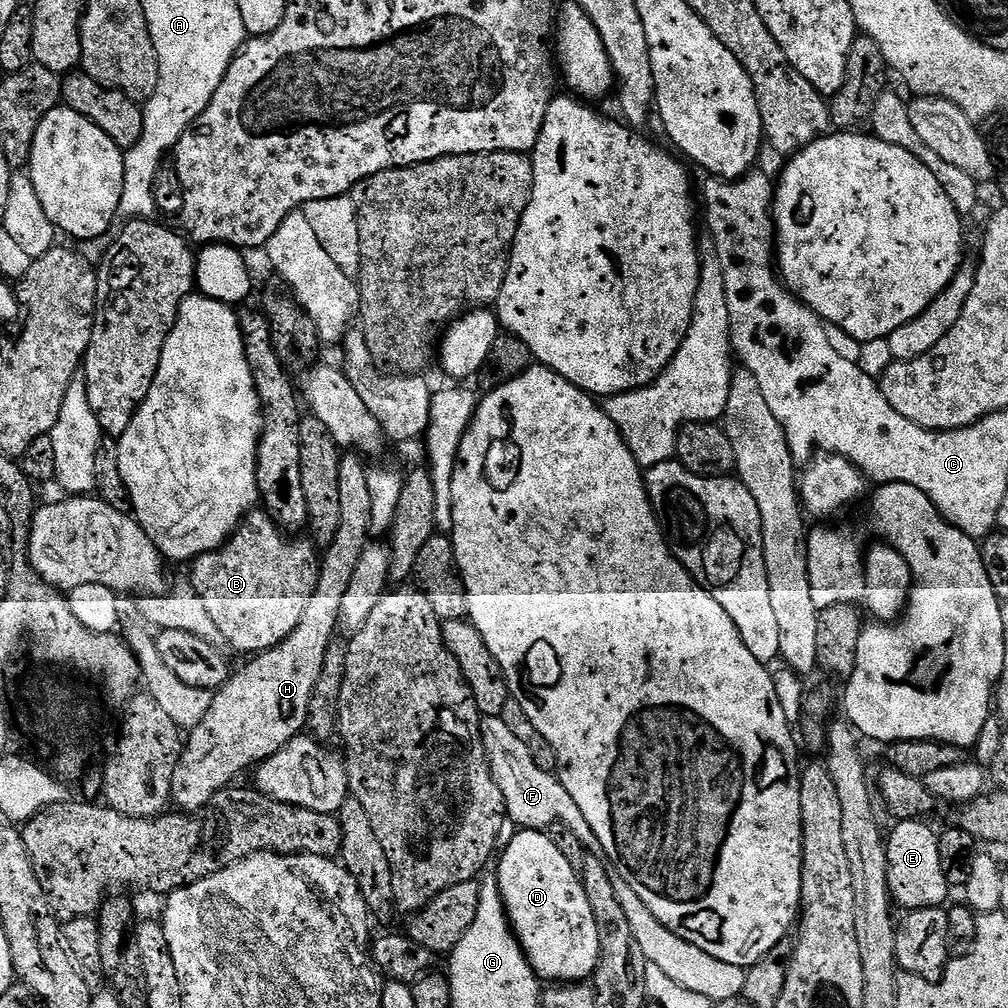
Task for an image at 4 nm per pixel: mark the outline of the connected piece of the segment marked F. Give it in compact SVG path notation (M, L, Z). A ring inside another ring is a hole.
M500 714L481 719L480 736L484 740L484 752L488 755L494 782L498 782L498 790L502 790L507 819L513 825L524 830L546 830L552 824L562 823L574 830L574 834L578 834L585 849L599 849L598 838L594 830L590 830L590 822L582 818L578 802L570 798L566 786L562 786L562 782L552 772L542 770L534 764L530 745L506 726Z

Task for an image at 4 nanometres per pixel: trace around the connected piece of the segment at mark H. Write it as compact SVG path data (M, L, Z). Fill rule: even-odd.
M358 454L341 455L338 466L339 509L342 515L339 519L338 534L334 542L323 549L320 561L320 577L314 586L314 594L310 594L310 603L306 606L306 614L302 614L302 622L277 648L253 655L245 668L240 668L229 675L221 688L215 689L210 708L196 728L187 733L182 744L182 751L178 762L174 766L172 779L171 803L177 804L179 811L184 814L201 812L214 798L214 794L229 787L232 780L243 768L249 770L270 759L278 750L282 750L305 731L310 710L310 694L314 694L314 682L318 682L318 674L322 674L324 655L334 643L332 631L337 631L342 608L342 594L350 588L350 578L354 578L354 566L358 558L362 558L364 549L370 543L370 493L367 476L369 465L364 465L365 459Z

